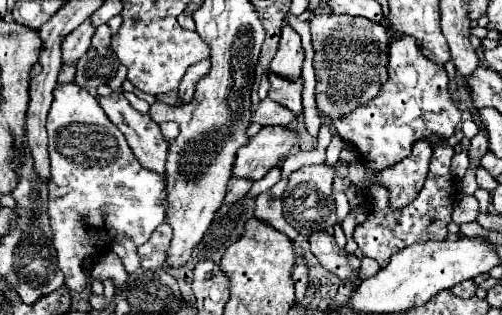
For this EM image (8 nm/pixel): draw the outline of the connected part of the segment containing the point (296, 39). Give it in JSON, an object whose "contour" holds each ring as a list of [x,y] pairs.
{"contour":[[[283,27],[279,51],[271,61],[271,71],[287,79],[297,79],[301,75],[303,59],[305,59],[305,51],[301,47],[299,33],[291,27]]]}

